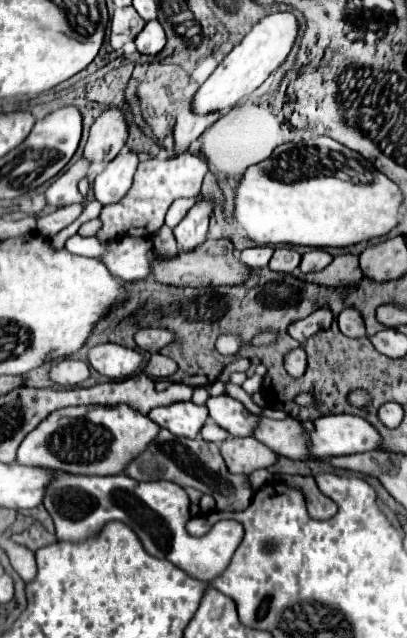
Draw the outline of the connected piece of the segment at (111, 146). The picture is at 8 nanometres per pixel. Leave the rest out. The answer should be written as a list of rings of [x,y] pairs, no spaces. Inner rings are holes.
[[[108,108],[90,128],[83,155],[90,160],[88,181],[92,186],[95,177],[106,168],[110,160],[126,144],[128,130],[124,114],[118,108]]]

